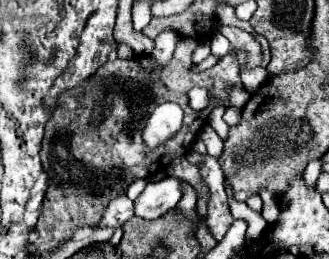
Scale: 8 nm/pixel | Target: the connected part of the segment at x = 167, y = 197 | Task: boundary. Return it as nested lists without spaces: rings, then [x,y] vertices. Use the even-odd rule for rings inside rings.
[[[166,176],[158,184],[148,184],[142,196],[136,198],[136,216],[144,220],[154,220],[172,210],[182,198],[182,180]]]

